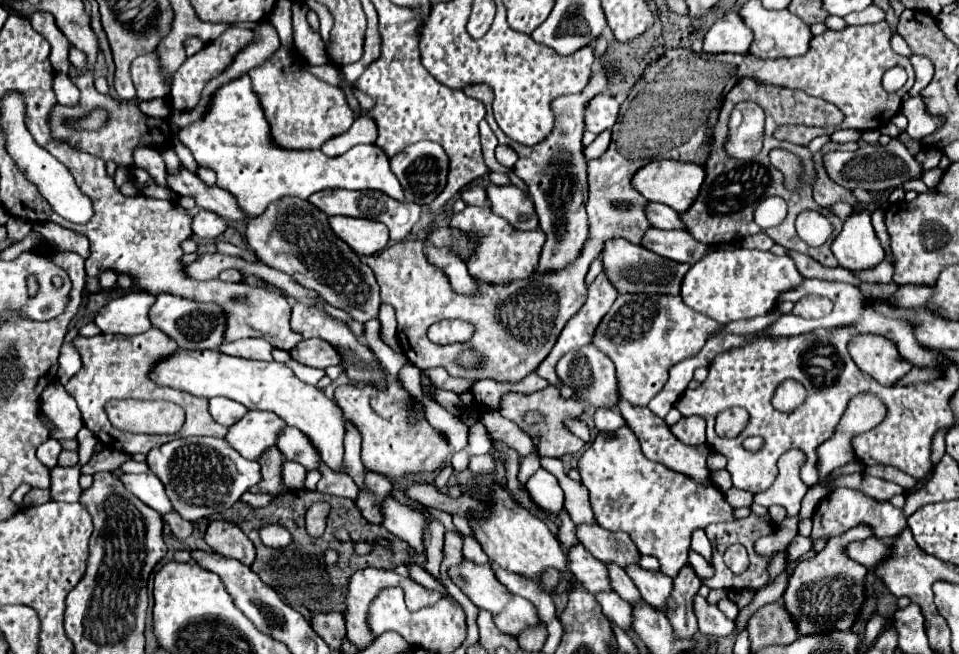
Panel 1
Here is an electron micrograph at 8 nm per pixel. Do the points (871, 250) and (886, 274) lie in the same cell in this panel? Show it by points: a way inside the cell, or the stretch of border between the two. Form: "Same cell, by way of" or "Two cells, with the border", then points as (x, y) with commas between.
Two cells, with the border (853, 271), (868, 270), (869, 268), (873, 268), (873, 266), (876, 266), (879, 262), (881, 262), (881, 260), (883, 260), (887, 252)

